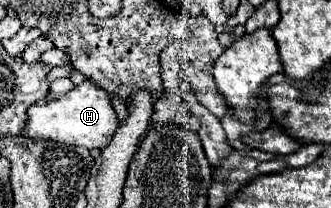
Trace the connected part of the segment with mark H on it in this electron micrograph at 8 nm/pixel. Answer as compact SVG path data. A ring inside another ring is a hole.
M89 81L75 85L69 93L61 97L47 95L39 99L35 105L29 107L27 115L29 117L21 131L21 137L47 139L47 141L57 141L57 143L67 143L67 145L81 145L85 149L107 147L109 139L113 137L117 129L117 115L113 111L109 95L101 87Z

